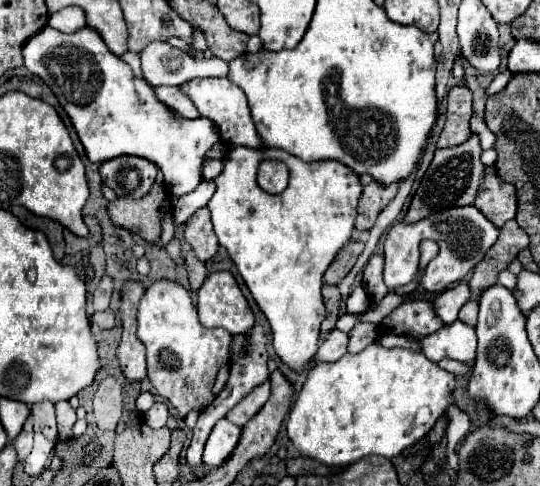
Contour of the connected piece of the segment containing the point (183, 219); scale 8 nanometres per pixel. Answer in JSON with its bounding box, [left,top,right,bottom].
[173,180,215,226]

